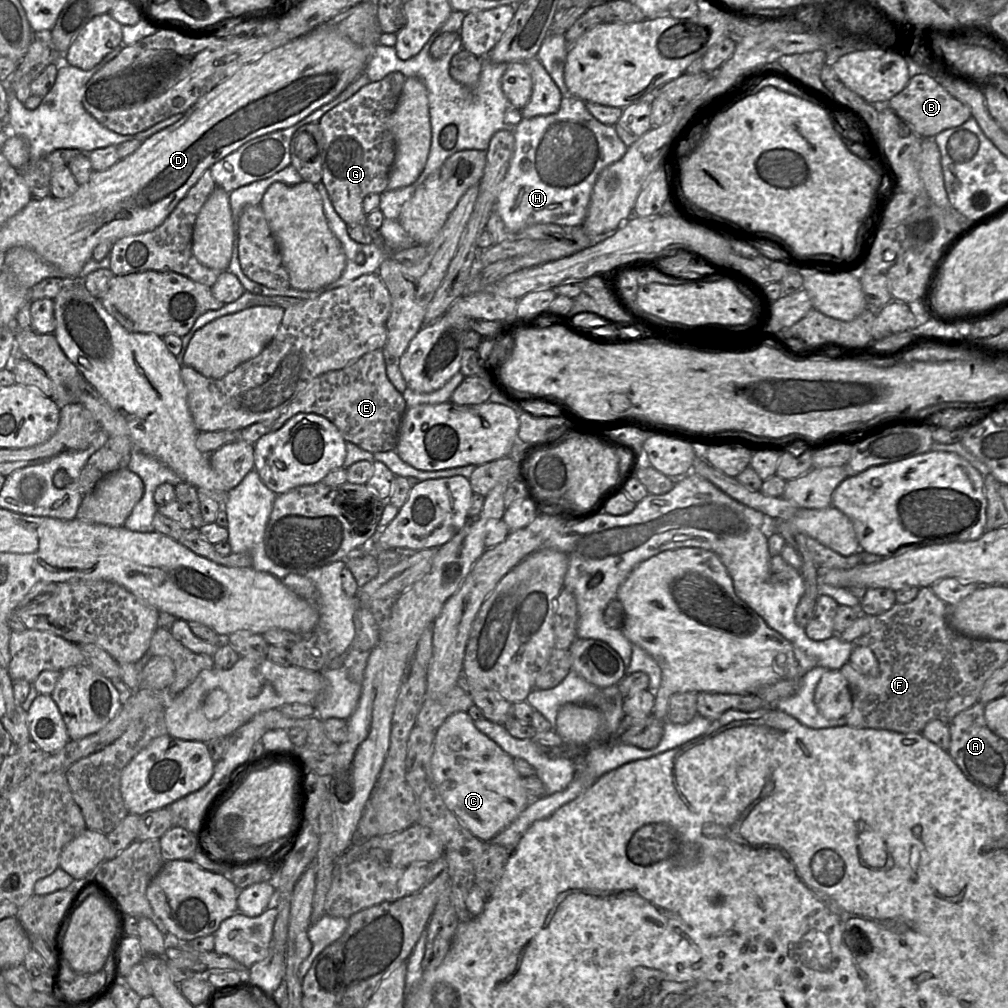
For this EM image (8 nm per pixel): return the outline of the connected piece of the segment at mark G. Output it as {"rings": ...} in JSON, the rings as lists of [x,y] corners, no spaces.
{"rings":[[[391,72],[379,81],[371,81],[319,120],[324,138],[323,148],[319,152],[322,160],[321,181],[334,209],[347,225],[367,224],[362,207],[363,199],[368,194],[381,194],[387,190],[395,158],[395,140],[390,130],[390,116],[398,104],[405,78],[401,72]]]}

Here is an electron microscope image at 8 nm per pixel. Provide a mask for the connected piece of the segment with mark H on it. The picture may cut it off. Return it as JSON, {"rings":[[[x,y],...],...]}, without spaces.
{"rings":[[[563,34],[548,35],[544,39],[536,57],[563,96],[560,107],[553,114],[522,118],[513,129],[514,151],[493,210],[500,216],[511,236],[517,236],[524,228],[539,223],[582,225],[599,174],[604,168],[620,160],[628,148],[617,135],[614,126],[599,122],[589,113],[583,100],[569,94],[564,82],[567,53]]]}

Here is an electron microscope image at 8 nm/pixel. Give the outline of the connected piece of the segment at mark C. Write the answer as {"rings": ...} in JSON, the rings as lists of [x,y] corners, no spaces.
{"rings":[[[468,712],[453,713],[435,730],[431,771],[439,794],[461,824],[484,842],[507,828],[531,803],[513,761],[477,730]]]}

